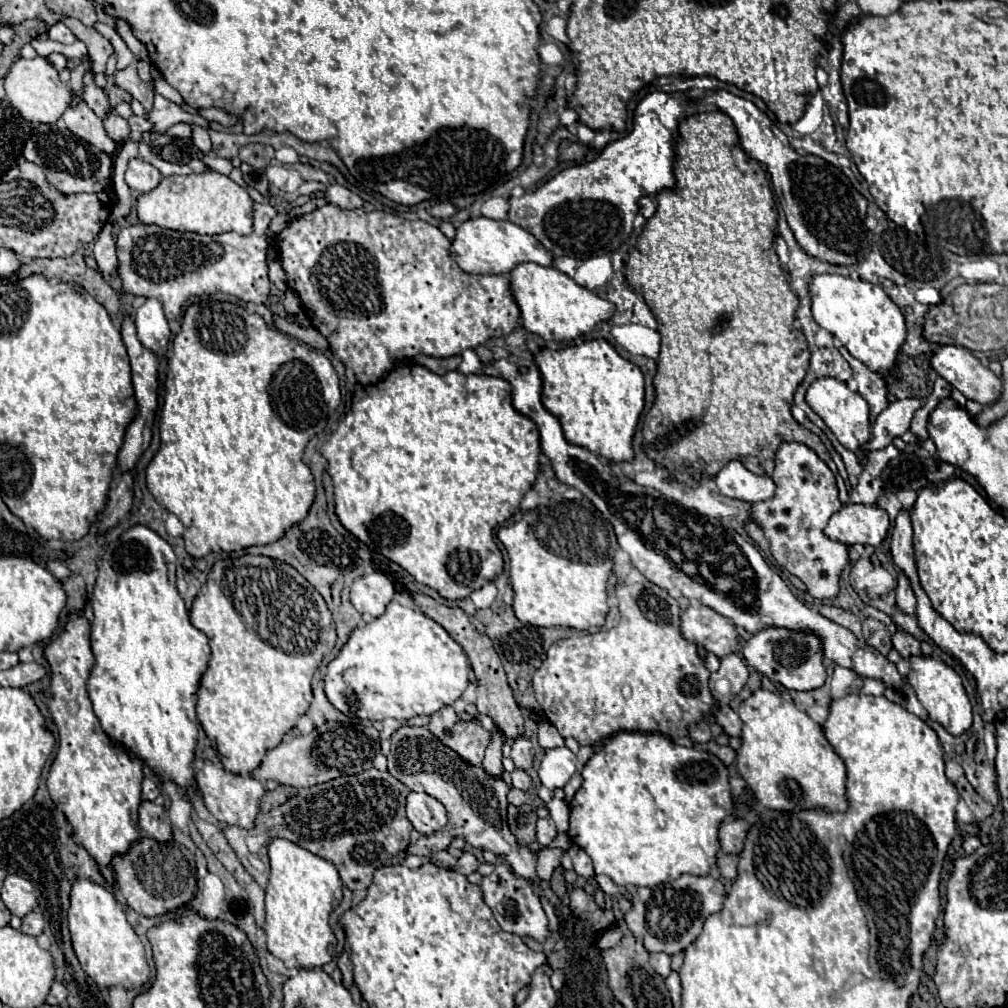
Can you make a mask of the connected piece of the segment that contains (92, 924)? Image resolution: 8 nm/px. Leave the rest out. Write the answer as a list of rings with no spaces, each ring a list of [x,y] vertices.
[[[76,878],[70,890],[70,908],[68,908],[68,928],[72,936],[74,952],[80,960],[80,966],[98,986],[124,986],[134,988],[150,980],[150,968],[144,954],[144,944],[136,936],[134,928],[128,924],[126,914],[118,908],[114,896],[104,886]]]

